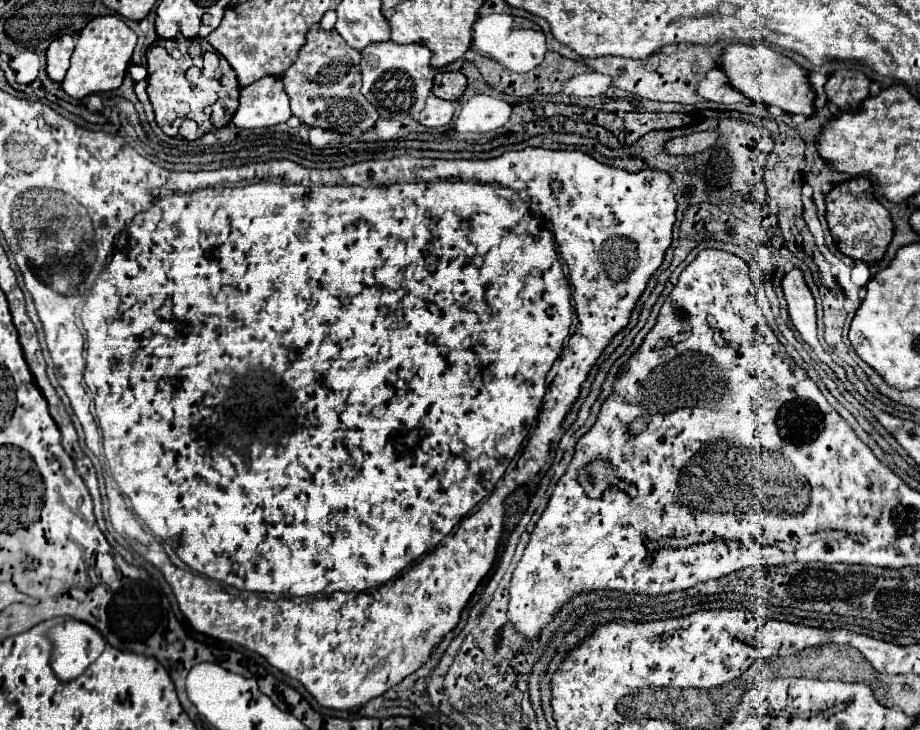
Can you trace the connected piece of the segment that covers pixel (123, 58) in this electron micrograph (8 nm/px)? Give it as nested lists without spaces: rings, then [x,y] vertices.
[[[106,15],[106,17],[92,19],[80,31],[78,45],[72,53],[70,69],[62,81],[62,89],[74,99],[84,99],[90,93],[118,89],[128,71],[134,47],[136,47],[136,33],[120,17]]]

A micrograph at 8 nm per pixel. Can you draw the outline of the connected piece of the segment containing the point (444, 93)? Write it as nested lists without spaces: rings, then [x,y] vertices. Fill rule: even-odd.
[[[438,71],[434,75],[434,85],[432,93],[440,99],[456,101],[462,97],[466,89],[466,77],[462,73],[452,73],[452,71]]]

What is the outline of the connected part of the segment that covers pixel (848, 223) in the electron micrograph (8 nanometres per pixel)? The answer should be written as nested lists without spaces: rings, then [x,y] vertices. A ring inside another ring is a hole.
[[[854,177],[846,183],[836,185],[826,195],[826,221],[840,253],[864,263],[874,263],[884,257],[894,233],[894,225],[890,213],[874,197],[866,195],[868,187],[872,187],[868,177]]]

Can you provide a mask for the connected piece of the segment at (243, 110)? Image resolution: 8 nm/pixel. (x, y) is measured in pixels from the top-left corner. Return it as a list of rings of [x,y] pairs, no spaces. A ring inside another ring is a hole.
[[[262,77],[240,91],[240,105],[232,123],[240,129],[260,129],[286,123],[292,117],[282,77]]]

